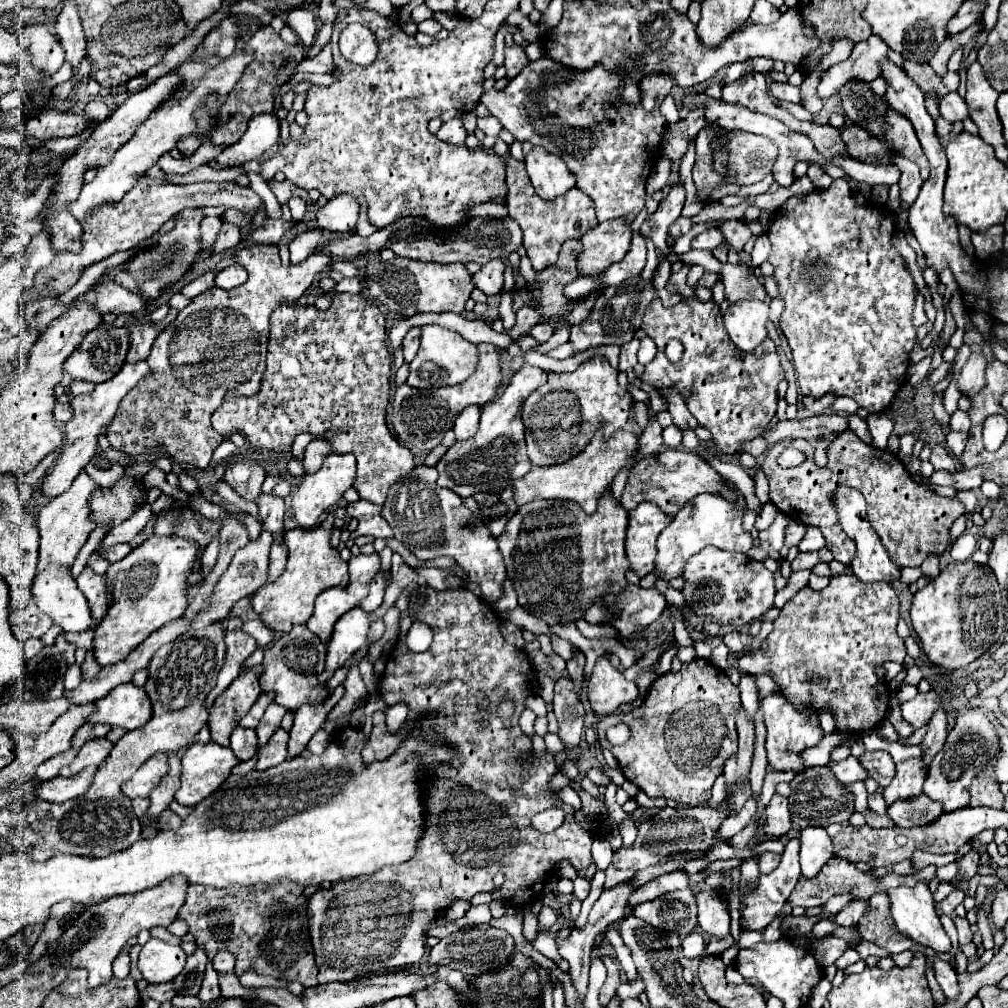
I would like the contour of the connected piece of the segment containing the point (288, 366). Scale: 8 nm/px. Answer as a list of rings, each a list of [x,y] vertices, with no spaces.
[[[342,293],[338,297],[334,297],[332,305],[328,311],[318,311],[314,305],[300,305],[300,303],[294,303],[294,305],[280,305],[278,309],[274,309],[272,317],[270,317],[270,339],[268,339],[268,359],[266,359],[266,371],[262,375],[262,383],[260,383],[260,389],[256,395],[252,397],[244,397],[244,395],[238,395],[238,391],[230,391],[230,395],[226,395],[222,407],[218,407],[218,411],[214,411],[212,415],[212,427],[228,437],[230,433],[234,431],[240,431],[244,433],[250,443],[254,447],[262,447],[262,449],[274,449],[274,451],[288,451],[294,443],[294,437],[300,435],[300,433],[314,433],[316,437],[324,437],[330,441],[330,445],[334,447],[334,453],[352,453],[358,461],[358,473],[356,473],[356,481],[354,481],[354,489],[360,493],[360,499],[366,499],[370,503],[384,503],[386,501],[386,495],[390,491],[390,487],[400,481],[400,479],[406,479],[412,471],[414,471],[414,459],[412,459],[412,453],[408,449],[404,449],[402,445],[398,445],[398,441],[392,437],[392,433],[388,431],[386,427],[386,407],[388,407],[388,399],[390,399],[390,375],[392,375],[392,369],[390,369],[390,353],[386,349],[386,331],[384,331],[384,315],[382,311],[370,303],[368,299],[364,299],[362,295],[348,295],[348,293]]]

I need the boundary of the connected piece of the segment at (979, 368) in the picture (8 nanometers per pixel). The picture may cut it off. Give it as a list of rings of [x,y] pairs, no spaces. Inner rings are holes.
[[[982,351],[978,353],[972,353],[958,377],[958,389],[962,393],[976,393],[984,387],[984,369],[986,369],[988,361],[986,361],[986,355]]]

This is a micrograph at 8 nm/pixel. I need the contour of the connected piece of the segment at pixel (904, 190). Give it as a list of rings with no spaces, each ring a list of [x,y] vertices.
[[[888,147],[888,155],[890,155],[890,163],[896,165],[900,169],[900,197],[902,197],[902,207],[910,207],[918,193],[920,193],[920,187],[922,187],[922,179],[920,179],[920,171],[918,171],[918,165],[914,165],[910,159],[902,159],[902,155],[894,155],[894,151],[890,151]]]

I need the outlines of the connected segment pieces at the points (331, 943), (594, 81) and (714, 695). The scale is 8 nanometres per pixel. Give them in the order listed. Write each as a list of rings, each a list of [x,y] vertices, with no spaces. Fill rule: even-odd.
[[[420,585],[412,593],[410,603],[418,605],[418,609],[414,615],[410,615],[408,609],[400,613],[400,635],[396,641],[396,649],[392,649],[388,657],[380,685],[380,695],[384,703],[388,703],[386,707],[404,701],[410,707],[410,719],[396,735],[390,735],[384,723],[384,711],[376,711],[372,715],[374,727],[370,739],[362,749],[362,759],[366,765],[378,759],[388,759],[398,749],[398,745],[414,731],[414,727],[420,725],[422,739],[426,739],[428,743],[450,745],[456,751],[456,759],[460,765],[452,767],[448,763],[440,763],[428,769],[420,767],[420,773],[426,773],[420,781],[424,801],[424,831],[418,839],[418,851],[414,859],[400,865],[384,867],[372,875],[360,875],[350,881],[334,883],[330,889],[320,889],[310,897],[310,939],[314,947],[320,983],[348,983],[350,979],[376,973],[382,967],[402,967],[418,963],[426,953],[426,931],[436,919],[436,915],[450,907],[456,899],[470,899],[480,891],[494,891],[492,879],[496,873],[502,873],[506,877],[504,885],[500,887],[502,897],[514,907],[528,907],[540,897],[542,887],[550,877],[550,871],[560,859],[568,859],[576,869],[584,869],[592,863],[592,833],[582,829],[574,821],[574,809],[560,801],[558,795],[550,789],[550,779],[558,771],[553,755],[546,750],[547,757],[536,757],[530,739],[522,733],[518,725],[518,717],[526,705],[526,697],[530,695],[530,685],[534,681],[534,667],[528,655],[502,639],[498,631],[500,621],[494,609],[480,597],[476,597],[466,585],[444,591]],[[414,619],[426,623],[434,631],[434,641],[424,653],[412,653],[404,643]],[[502,695],[512,697],[516,701],[512,725],[502,725],[494,711],[480,711],[482,699],[490,699],[492,703],[498,701]],[[528,752],[527,758],[519,759],[522,754]],[[548,807],[562,807],[566,811],[566,817],[556,831],[540,833],[530,825],[530,819]]]
[[[544,55],[542,59],[528,63],[502,91],[492,89],[484,93],[482,103],[496,119],[500,119],[502,127],[508,129],[514,139],[542,145],[562,157],[576,177],[576,187],[594,201],[598,221],[616,217],[632,221],[644,209],[644,185],[654,167],[654,159],[660,157],[660,141],[666,129],[666,119],[658,107],[654,111],[646,111],[642,107],[640,85],[630,79],[630,75],[604,69],[600,63],[586,71],[574,71],[572,67],[556,63]]]
[[[694,659],[688,665],[682,665],[678,673],[668,671],[660,675],[648,689],[648,695],[644,697],[644,703],[634,709],[632,713],[614,713],[608,717],[602,717],[596,725],[596,735],[602,747],[610,747],[614,757],[618,759],[620,771],[624,777],[634,783],[640,791],[644,791],[648,797],[672,797],[676,803],[686,807],[702,805],[710,799],[710,789],[716,781],[716,777],[722,773],[722,767],[728,757],[736,751],[736,717],[740,711],[740,695],[738,687],[730,683],[726,673],[718,667],[714,667],[706,659]],[[624,723],[630,727],[632,737],[628,743],[616,747],[610,745],[606,739],[606,729]]]

